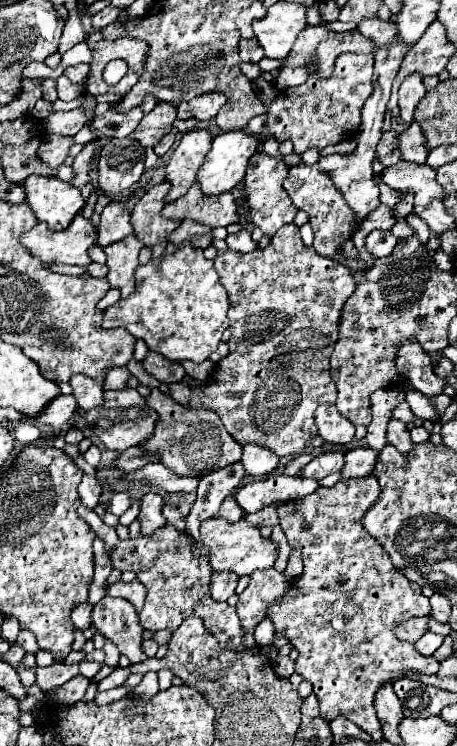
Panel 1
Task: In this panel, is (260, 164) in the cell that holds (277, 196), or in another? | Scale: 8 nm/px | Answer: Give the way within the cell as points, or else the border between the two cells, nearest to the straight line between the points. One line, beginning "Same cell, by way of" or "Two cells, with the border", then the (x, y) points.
Same cell, by way of (266, 180)

